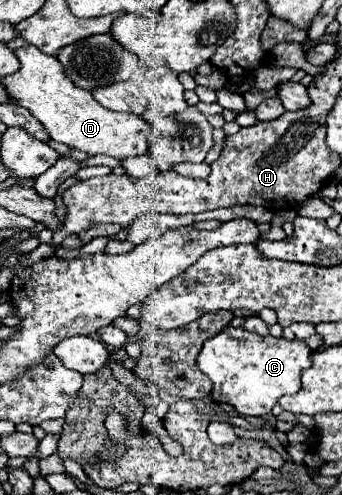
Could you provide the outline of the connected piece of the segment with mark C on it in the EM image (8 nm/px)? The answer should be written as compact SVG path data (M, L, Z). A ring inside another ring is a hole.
M225 327L209 339L199 357L199 369L213 381L211 397L219 403L229 403L239 415L263 417L269 415L279 397L293 395L301 389L301 371L311 367L311 349L305 341L289 341L285 337L261 337L243 327Z

